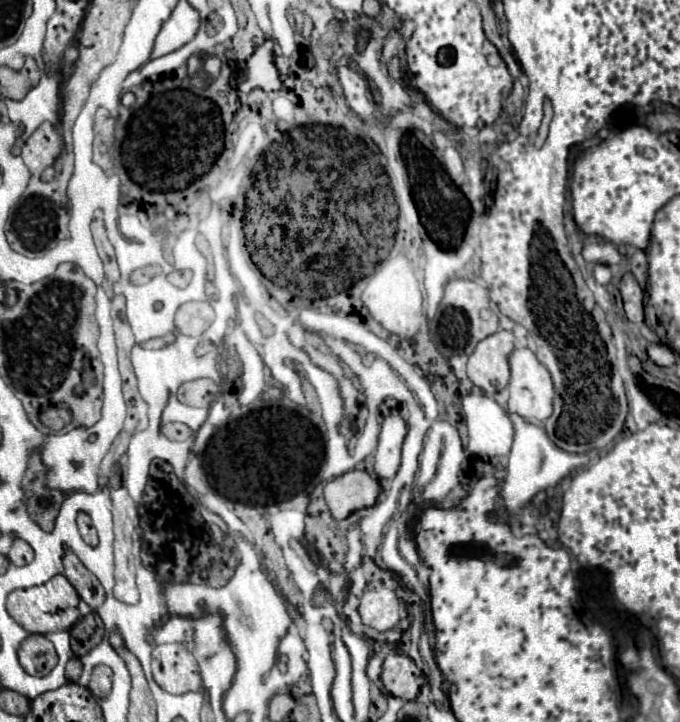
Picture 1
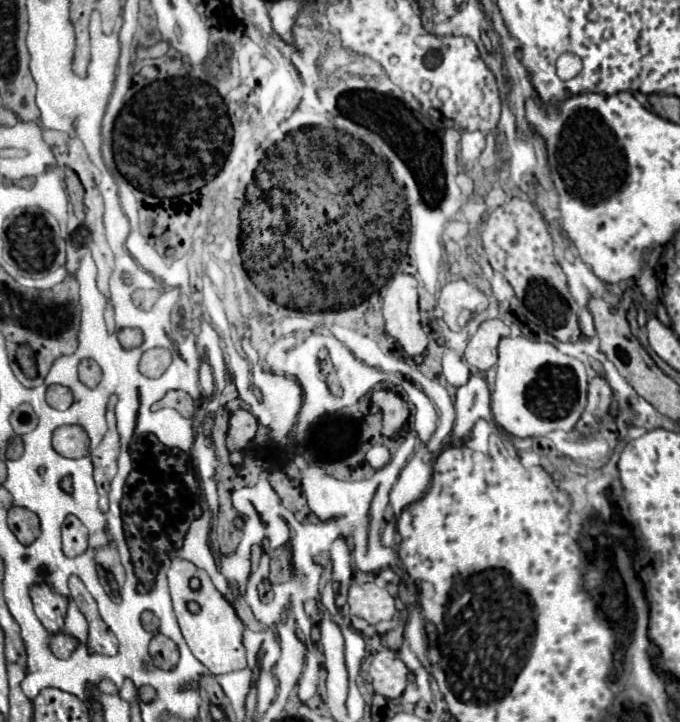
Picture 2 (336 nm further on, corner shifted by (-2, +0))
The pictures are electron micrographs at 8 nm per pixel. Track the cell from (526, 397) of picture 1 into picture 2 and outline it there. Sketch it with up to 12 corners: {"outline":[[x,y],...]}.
{"outline":[[500,340],[492,416],[508,434],[570,432],[580,360]]}

